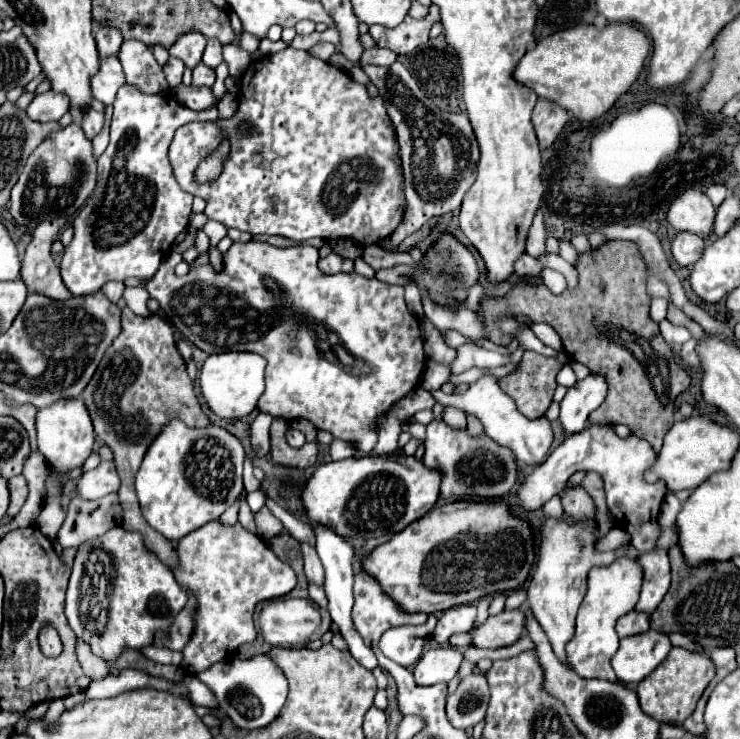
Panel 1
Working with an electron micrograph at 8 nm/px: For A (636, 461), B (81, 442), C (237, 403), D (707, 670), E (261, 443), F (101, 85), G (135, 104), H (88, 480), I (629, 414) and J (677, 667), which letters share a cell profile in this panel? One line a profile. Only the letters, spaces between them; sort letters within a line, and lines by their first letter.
A
B
C
D J
E
F
G
H
I

